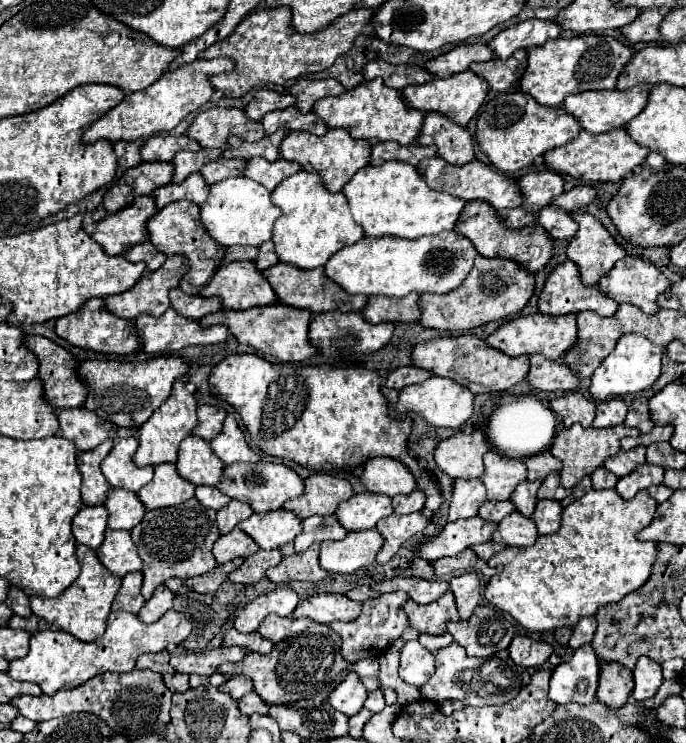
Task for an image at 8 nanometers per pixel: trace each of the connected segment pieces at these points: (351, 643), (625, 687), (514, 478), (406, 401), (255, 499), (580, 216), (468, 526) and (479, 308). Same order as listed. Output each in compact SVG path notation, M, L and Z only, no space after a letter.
M395 591L395 593L385 593L379 595L375 599L369 599L363 603L363 611L355 621L343 623L343 621L335 621L329 627L339 633L341 637L341 653L343 659L349 663L357 663L357 659L367 659L367 657L379 657L395 639L401 637L403 629L409 627L409 619L403 611L403 603L409 599L407 593L403 591Z
M601 661L599 671L599 689L597 699L605 703L609 709L619 709L627 703L633 691L633 673L631 669L615 663L615 661Z
M487 451L483 463L485 473L481 479L487 487L487 499L491 501L509 499L513 489L527 479L527 467L523 461L507 459L495 451Z
M431 377L423 383L401 389L399 399L393 407L401 415L417 413L423 421L427 421L433 427L453 427L455 429L455 427L461 427L473 415L473 393L463 385L455 385L455 381L451 379Z
M271 461L233 463L223 469L223 477L217 489L231 499L249 503L255 513L269 513L269 511L279 509L287 499L299 497L303 493L303 481L293 469L289 469L283 463L271 463Z
M577 209L569 215L579 225L579 231L569 239L565 255L579 267L581 281L589 287L595 285L607 271L611 271L611 267L627 253L587 211Z
M469 517L469 519L459 519L455 523L447 523L435 539L427 541L421 547L419 551L421 559L437 561L441 557L457 555L467 547L489 541L495 529L497 529L495 523L489 523L481 517Z
M477 257L471 273L463 281L463 285L459 285L459 289L447 295L423 293L419 297L421 307L419 323L427 329L469 331L489 321L499 321L519 313L527 305L531 295L533 295L533 275L527 273L523 267L515 265L515 261Z

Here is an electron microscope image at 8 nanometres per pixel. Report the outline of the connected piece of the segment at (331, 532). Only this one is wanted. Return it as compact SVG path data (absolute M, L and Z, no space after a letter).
M313 515L303 521L303 531L295 537L293 545L295 545L295 551L301 553L311 543L321 543L325 539L343 539L345 535L347 531L343 529L343 525L337 521L335 515L329 515L329 517Z

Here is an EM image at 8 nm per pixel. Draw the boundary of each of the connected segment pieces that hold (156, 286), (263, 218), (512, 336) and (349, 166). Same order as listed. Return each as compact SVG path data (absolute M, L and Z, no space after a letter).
M171 255L153 273L143 273L143 277L125 293L111 295L105 299L105 309L119 315L121 319L135 319L141 313L163 315L169 307L169 289L177 287L183 273L187 271L185 257Z
M229 177L227 181L219 181L209 187L209 197L199 205L199 215L201 215L201 225L207 229L213 241L217 245L261 245L263 241L271 239L273 223L279 217L279 209L271 203L271 193L251 181L249 177Z
M541 313L527 315L527 317L517 317L517 319L511 319L511 321L503 323L495 333L491 333L485 339L485 343L503 351L509 357L539 353L547 359L557 361L559 357L563 357L563 353L567 349L571 349L571 345L577 343L577 321L575 321L575 315L571 315L571 313L569 315L559 315L559 317L541 315Z
M329 129L323 137L317 137L313 133L303 131L291 131L279 145L279 155L287 161L295 161L305 171L315 171L321 175L325 187L331 193L339 193L343 185L363 167L369 165L369 151L371 143L365 139L351 139L347 129Z

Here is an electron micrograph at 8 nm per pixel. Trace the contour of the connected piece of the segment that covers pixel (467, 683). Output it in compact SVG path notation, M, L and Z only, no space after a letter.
M447 645L437 651L437 671L433 677L421 687L421 697L429 701L443 701L453 699L461 701L463 705L471 707L485 707L485 705L505 705L507 701L515 699L519 695L523 669L517 667L507 651L499 651L483 661L475 657L467 657L465 649L461 645Z

